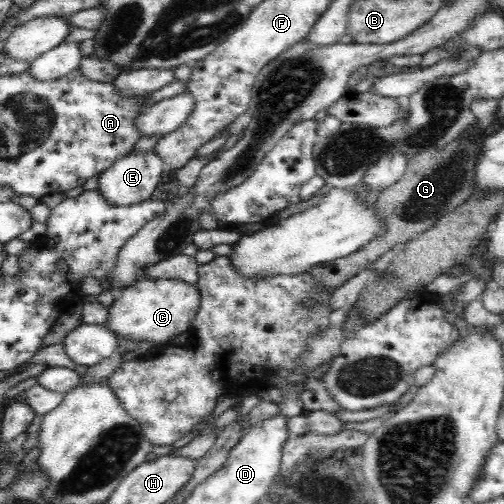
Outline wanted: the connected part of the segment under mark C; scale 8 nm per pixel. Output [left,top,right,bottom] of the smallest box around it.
[104,278,201,344]

